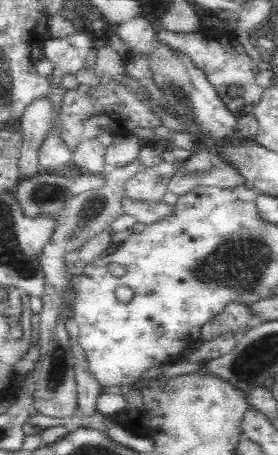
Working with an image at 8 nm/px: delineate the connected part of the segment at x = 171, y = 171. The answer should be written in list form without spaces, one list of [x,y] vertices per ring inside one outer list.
[[[162,161],[147,167],[128,179],[124,185],[127,196],[135,200],[161,202],[168,192],[167,182],[176,174],[178,164]]]

